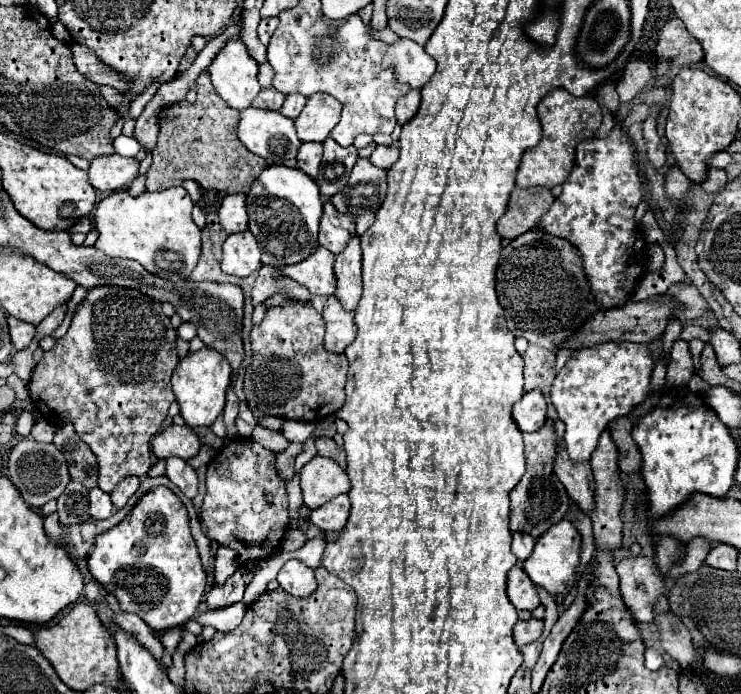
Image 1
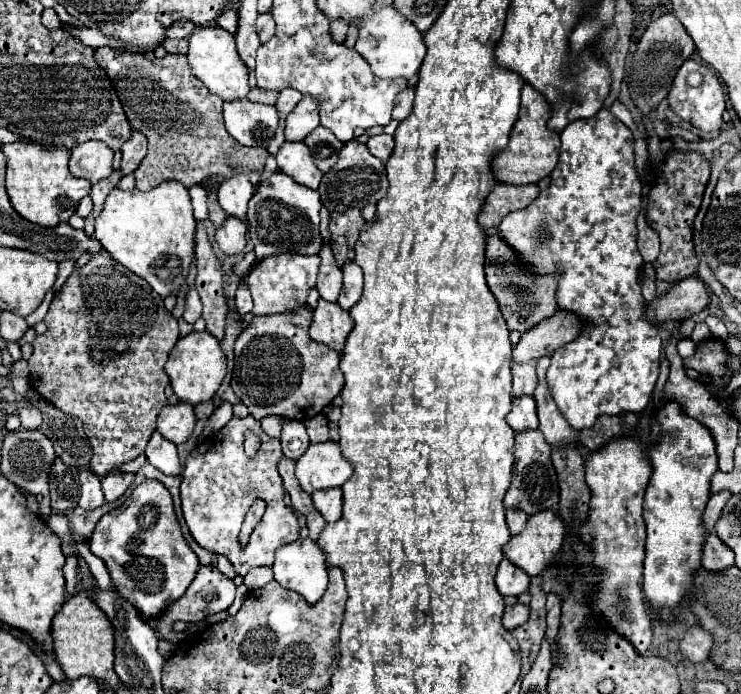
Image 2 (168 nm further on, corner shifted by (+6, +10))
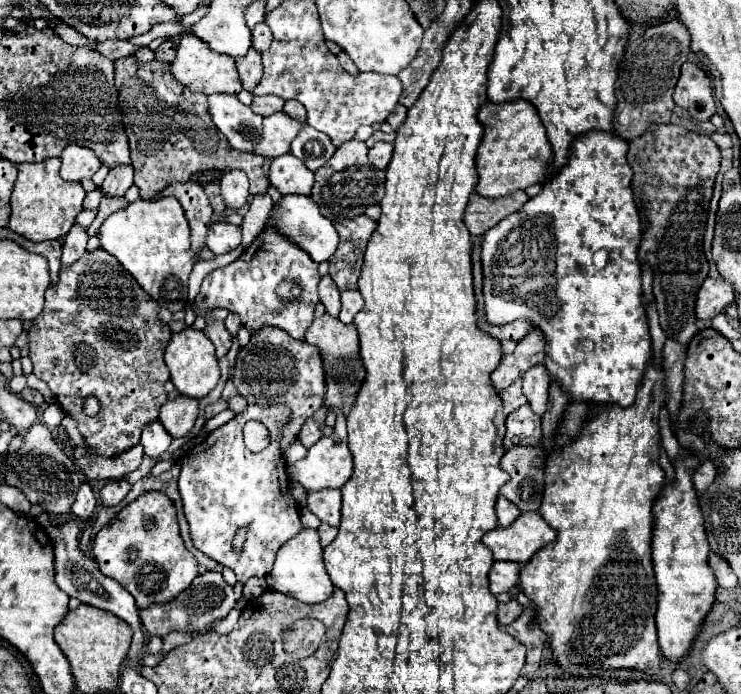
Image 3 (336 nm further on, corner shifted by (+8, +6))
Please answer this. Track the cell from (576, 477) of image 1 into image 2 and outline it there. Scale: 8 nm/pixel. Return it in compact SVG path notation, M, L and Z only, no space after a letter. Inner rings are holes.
M550 357L538 359L536 373L538 373L538 385L534 391L534 401L538 409L538 419L540 419L540 431L544 433L548 445L564 445L572 443L578 439L578 431L570 429L566 425L566 419L562 413L558 413L558 407L554 405L554 397L550 397L550 389L546 385L546 369L550 365Z

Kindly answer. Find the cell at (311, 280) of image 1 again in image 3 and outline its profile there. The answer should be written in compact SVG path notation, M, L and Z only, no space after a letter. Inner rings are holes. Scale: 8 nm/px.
M330 275L322 277L322 281L318 285L318 295L320 295L320 301L326 307L326 313L330 313L332 317L338 317L338 311L340 311L340 291L338 291L338 287L332 281Z

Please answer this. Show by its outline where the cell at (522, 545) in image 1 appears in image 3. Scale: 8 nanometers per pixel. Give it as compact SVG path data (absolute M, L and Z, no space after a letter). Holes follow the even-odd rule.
M500 495L498 501L496 501L496 515L498 515L498 523L500 523L502 527L510 527L510 525L518 519L520 509Z

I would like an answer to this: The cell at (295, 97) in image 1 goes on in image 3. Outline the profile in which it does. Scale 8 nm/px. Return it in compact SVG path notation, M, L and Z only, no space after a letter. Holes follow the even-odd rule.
M288 99L288 101L284 101L284 109L282 109L286 115L290 115L290 117L294 117L294 119L298 119L298 121L306 121L306 109L304 109L304 105L302 103L298 103L298 101L294 101L294 99Z

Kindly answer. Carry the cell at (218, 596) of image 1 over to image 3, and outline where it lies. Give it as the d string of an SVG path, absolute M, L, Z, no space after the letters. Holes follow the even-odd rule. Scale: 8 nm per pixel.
M206 571L202 575L198 575L192 585L188 587L188 591L180 593L182 597L176 597L174 601L168 601L164 605L152 605L148 609L140 611L140 619L144 629L150 635L160 635L164 637L164 631L194 631L194 629L206 629L210 627L210 623L214 623L216 619L226 617L236 603L236 595L232 591L232 587L228 583L224 583L222 575L216 571ZM204 591L204 593L202 593ZM202 595L206 595L206 599L202 599Z

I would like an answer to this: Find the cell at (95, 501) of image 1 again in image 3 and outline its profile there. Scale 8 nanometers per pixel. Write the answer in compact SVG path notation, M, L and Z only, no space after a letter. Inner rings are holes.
M84 481L80 485L80 491L76 495L76 501L72 505L72 513L78 515L80 519L90 519L94 515L96 509L96 497L94 497L94 489L88 481Z

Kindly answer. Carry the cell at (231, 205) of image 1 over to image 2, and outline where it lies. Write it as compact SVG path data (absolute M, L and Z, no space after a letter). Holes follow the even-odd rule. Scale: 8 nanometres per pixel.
M246 175L230 177L218 189L218 203L228 215L244 219L246 207L248 207L250 197L254 195L254 189L256 187L250 183L250 179Z

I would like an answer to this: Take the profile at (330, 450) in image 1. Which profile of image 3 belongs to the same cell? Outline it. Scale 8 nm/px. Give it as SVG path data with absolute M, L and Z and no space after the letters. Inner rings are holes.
M320 409L318 413L314 413L308 421L306 421L306 425L302 427L302 431L300 431L300 435L298 435L298 439L302 441L302 445L304 447L312 447L320 437L322 437L322 429L324 429L324 419L326 419L326 413L328 413L328 409Z

